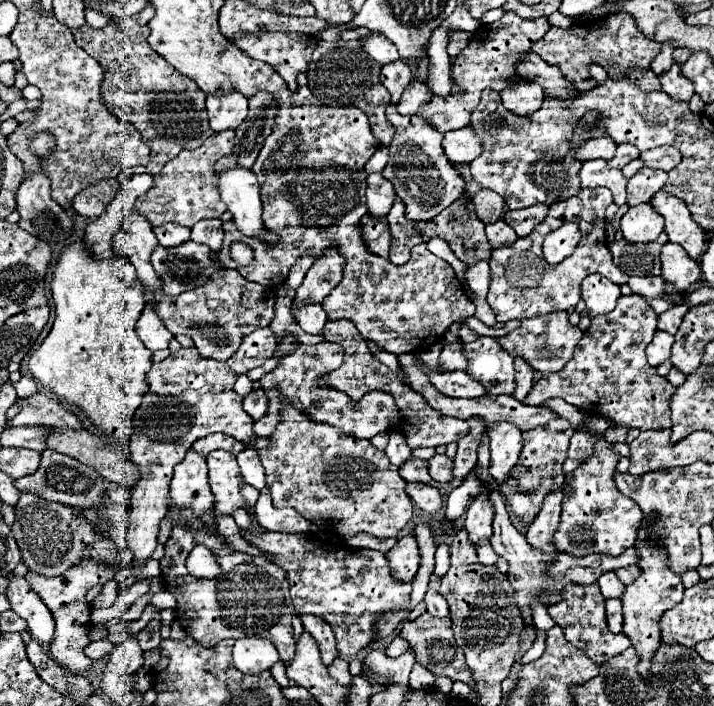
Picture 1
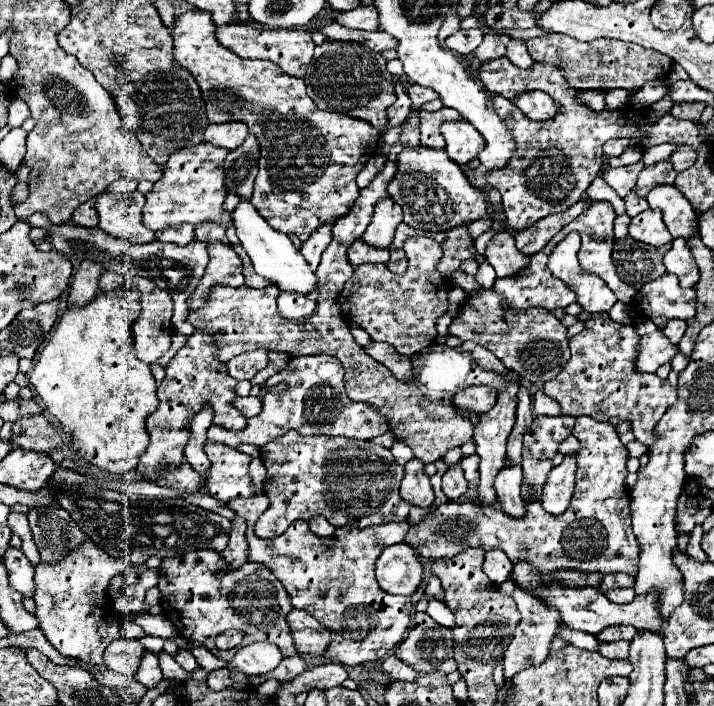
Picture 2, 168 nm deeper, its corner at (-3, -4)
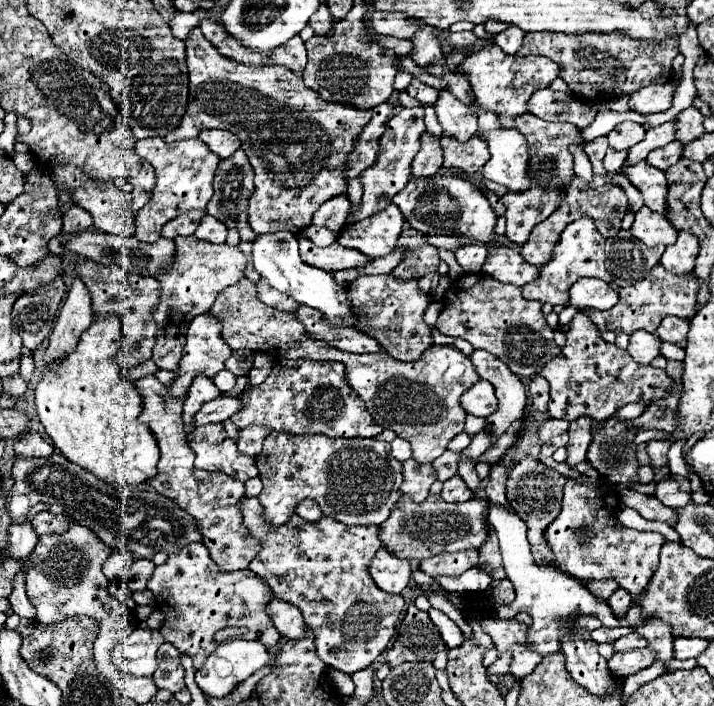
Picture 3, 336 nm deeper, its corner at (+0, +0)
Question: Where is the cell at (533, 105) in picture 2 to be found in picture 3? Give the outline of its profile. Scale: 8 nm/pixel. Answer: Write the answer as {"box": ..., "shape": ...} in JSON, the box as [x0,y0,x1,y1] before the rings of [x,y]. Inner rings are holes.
{"box":[528,88,596,128],"shape":[[[550,88],[534,92],[534,96],[528,100],[528,112],[548,122],[570,122],[578,128],[590,126],[596,116],[596,108],[592,104]]]}

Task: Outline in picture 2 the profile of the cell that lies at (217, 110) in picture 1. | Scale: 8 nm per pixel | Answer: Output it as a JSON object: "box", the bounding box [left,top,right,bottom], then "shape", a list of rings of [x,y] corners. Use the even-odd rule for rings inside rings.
{"box":[203,122,247,150],"shape":[[[227,122],[227,124],[211,124],[207,126],[203,138],[205,142],[211,142],[215,146],[221,146],[225,150],[235,150],[243,144],[247,138],[247,126],[241,122]]]}

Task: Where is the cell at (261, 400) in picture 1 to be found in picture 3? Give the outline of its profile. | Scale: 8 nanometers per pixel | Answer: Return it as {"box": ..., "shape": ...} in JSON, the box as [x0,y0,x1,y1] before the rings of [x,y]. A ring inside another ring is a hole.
{"box":[196,396,242,426],"shape":[[[218,396],[216,400],[210,400],[200,408],[196,416],[196,426],[204,426],[210,422],[224,422],[232,414],[236,414],[242,408],[242,400],[238,396]]]}

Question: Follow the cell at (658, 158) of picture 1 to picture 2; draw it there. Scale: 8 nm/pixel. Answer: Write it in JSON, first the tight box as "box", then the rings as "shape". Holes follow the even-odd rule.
{"box":[671,146,695,172],"shape":[[[677,146],[677,150],[671,156],[673,168],[677,172],[683,172],[687,168],[691,168],[691,164],[695,164],[695,148],[687,148],[687,146]]]}

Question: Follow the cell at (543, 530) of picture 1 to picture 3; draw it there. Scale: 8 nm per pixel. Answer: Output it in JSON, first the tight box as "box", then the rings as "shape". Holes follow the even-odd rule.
{"box":[566,418,592,468],"shape":[[[580,418],[580,420],[570,422],[568,434],[570,434],[570,442],[566,444],[566,450],[568,450],[566,464],[570,468],[576,468],[576,464],[586,460],[586,452],[592,442],[592,436],[588,436],[588,418]]]}

